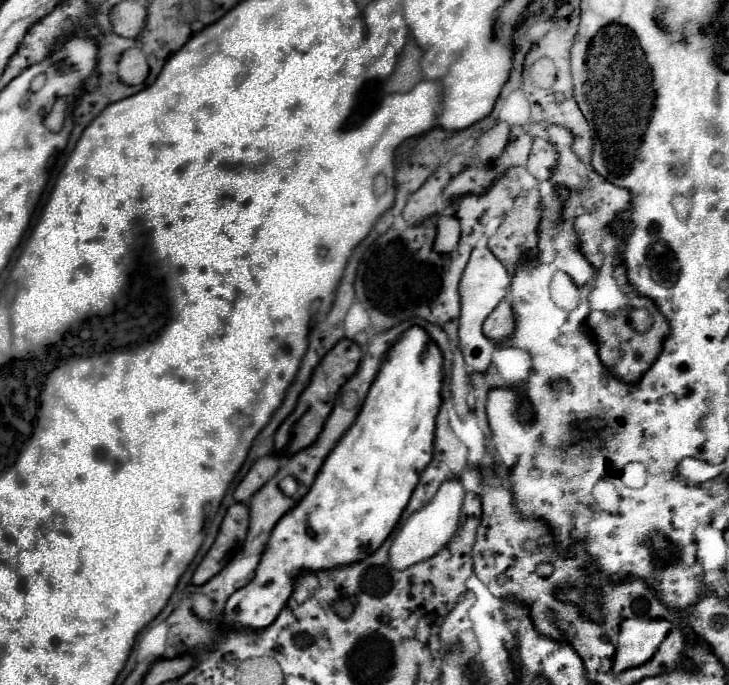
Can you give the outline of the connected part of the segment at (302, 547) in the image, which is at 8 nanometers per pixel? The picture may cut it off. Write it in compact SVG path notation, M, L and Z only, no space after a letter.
M410 326L388 348L356 422L346 430L336 448L324 460L310 492L274 526L252 582L228 598L224 608L224 628L256 630L270 626L284 608L288 596L292 594L294 578L302 570L326 570L352 564L382 546L404 512L422 470L432 460L436 416L442 404L442 362L442 350L422 326Z

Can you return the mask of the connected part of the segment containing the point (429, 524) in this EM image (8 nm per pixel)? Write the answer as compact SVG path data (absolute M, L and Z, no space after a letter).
M450 478L440 486L438 494L432 498L430 504L426 504L422 510L414 512L406 520L406 524L400 528L390 548L390 562L396 570L404 570L416 562L432 558L438 550L442 550L450 542L454 532L458 530L458 518L460 518L464 494L466 494L466 488L462 484L462 478Z

